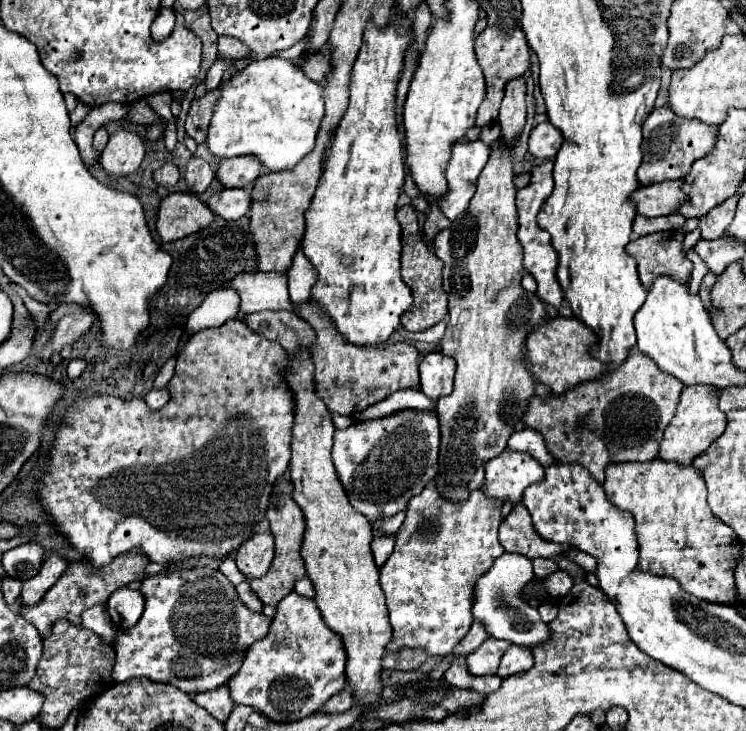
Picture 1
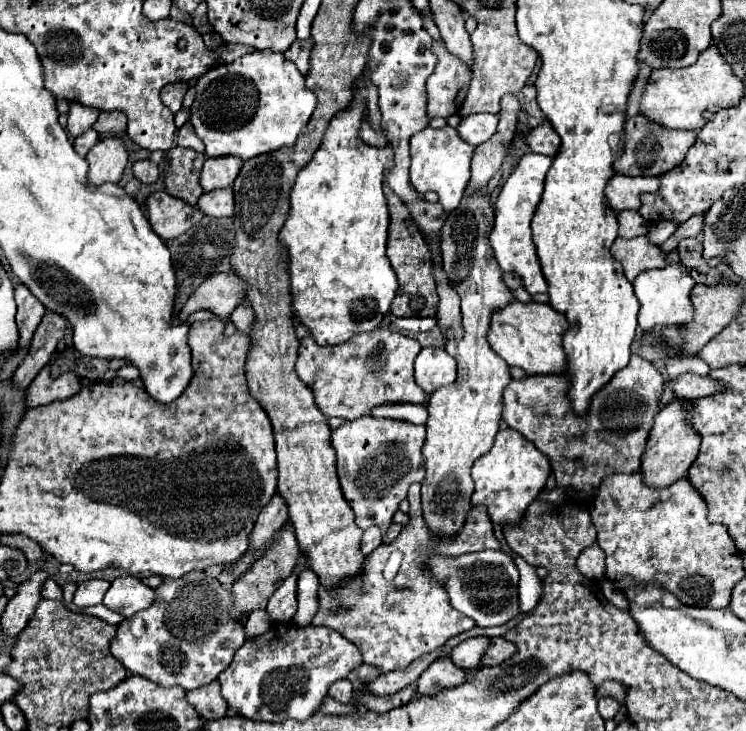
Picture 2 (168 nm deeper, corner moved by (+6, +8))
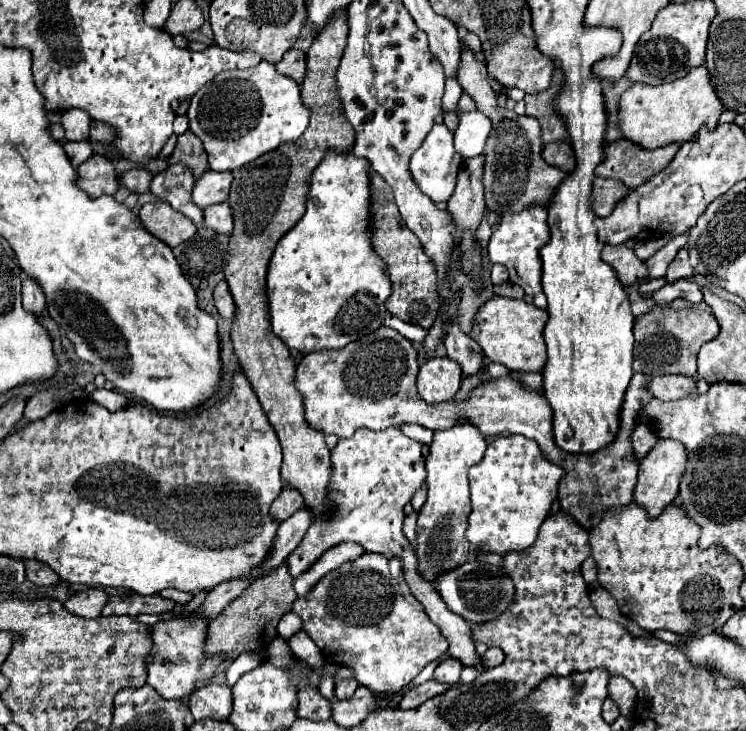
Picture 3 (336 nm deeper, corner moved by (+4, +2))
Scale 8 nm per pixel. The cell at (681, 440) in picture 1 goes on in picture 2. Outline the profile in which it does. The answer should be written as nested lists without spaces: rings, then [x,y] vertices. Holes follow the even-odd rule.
[[[672,399],[664,409],[658,411],[654,419],[654,427],[650,431],[646,451],[642,455],[642,475],[646,485],[650,487],[668,487],[680,477],[686,477],[688,467],[698,455],[698,447],[702,441],[698,441],[698,431],[686,423],[690,419],[690,401],[684,399]]]

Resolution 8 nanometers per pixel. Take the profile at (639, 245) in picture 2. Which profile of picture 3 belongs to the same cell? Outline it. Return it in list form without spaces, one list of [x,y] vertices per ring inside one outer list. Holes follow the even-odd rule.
[[[604,245],[602,249],[602,259],[614,269],[618,281],[628,287],[638,279],[644,279],[648,269],[646,263],[640,261],[632,249],[626,245]]]

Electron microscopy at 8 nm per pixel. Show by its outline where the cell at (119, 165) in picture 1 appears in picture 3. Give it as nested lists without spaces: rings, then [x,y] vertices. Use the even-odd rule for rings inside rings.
[[[94,155],[88,161],[84,161],[78,169],[78,179],[76,185],[90,193],[90,197],[100,197],[100,195],[114,195],[118,189],[118,177],[114,171],[114,165],[110,159]]]

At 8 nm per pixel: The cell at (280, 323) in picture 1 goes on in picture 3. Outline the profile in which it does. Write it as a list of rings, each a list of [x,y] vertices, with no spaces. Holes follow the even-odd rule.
[[[220,281],[216,287],[214,287],[214,303],[216,303],[216,309],[220,311],[222,317],[228,317],[232,319],[234,317],[234,301],[230,297],[230,291],[228,291],[228,285],[226,281]]]

